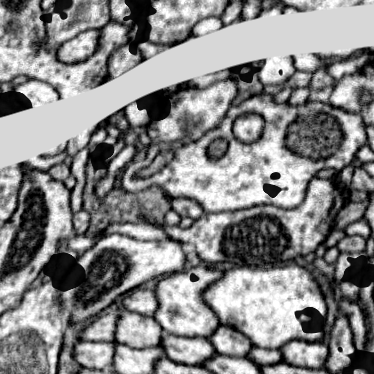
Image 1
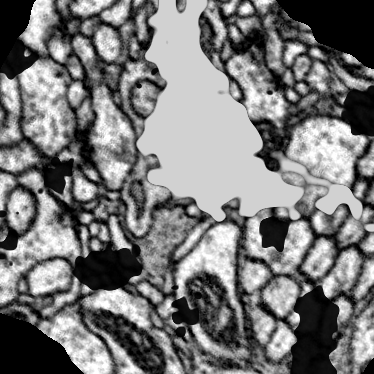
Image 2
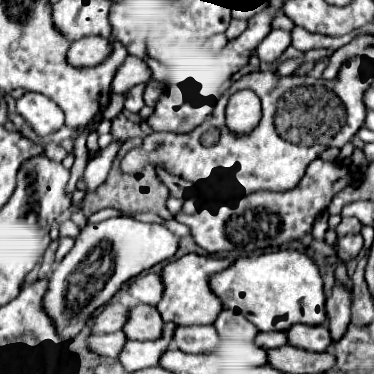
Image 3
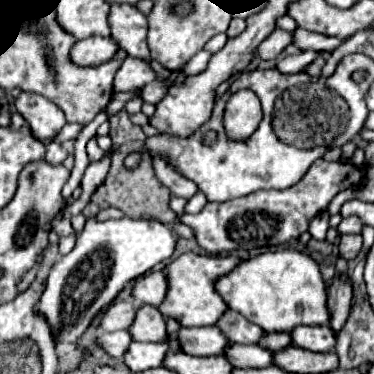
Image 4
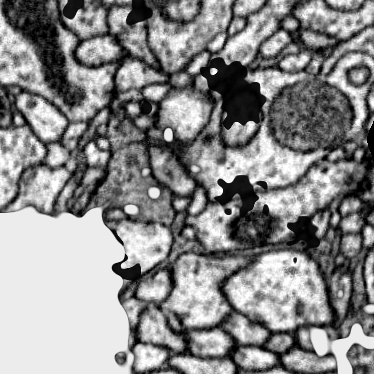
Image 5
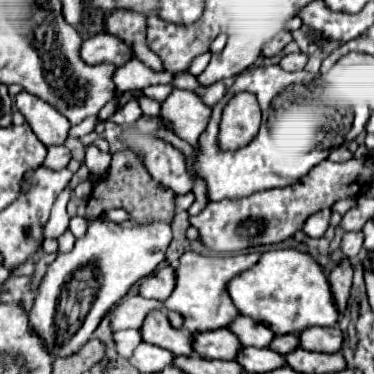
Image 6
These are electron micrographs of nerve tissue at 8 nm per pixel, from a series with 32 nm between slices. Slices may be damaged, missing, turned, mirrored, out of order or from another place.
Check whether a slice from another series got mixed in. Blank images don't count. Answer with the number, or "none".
none

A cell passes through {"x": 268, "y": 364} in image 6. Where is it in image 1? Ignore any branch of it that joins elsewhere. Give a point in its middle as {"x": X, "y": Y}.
{"x": 241, "y": 371}

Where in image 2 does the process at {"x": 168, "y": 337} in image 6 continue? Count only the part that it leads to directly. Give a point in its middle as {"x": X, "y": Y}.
{"x": 281, "y": 296}

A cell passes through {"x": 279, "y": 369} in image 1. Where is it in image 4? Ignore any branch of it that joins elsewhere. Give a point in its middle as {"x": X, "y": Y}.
{"x": 296, "y": 360}

